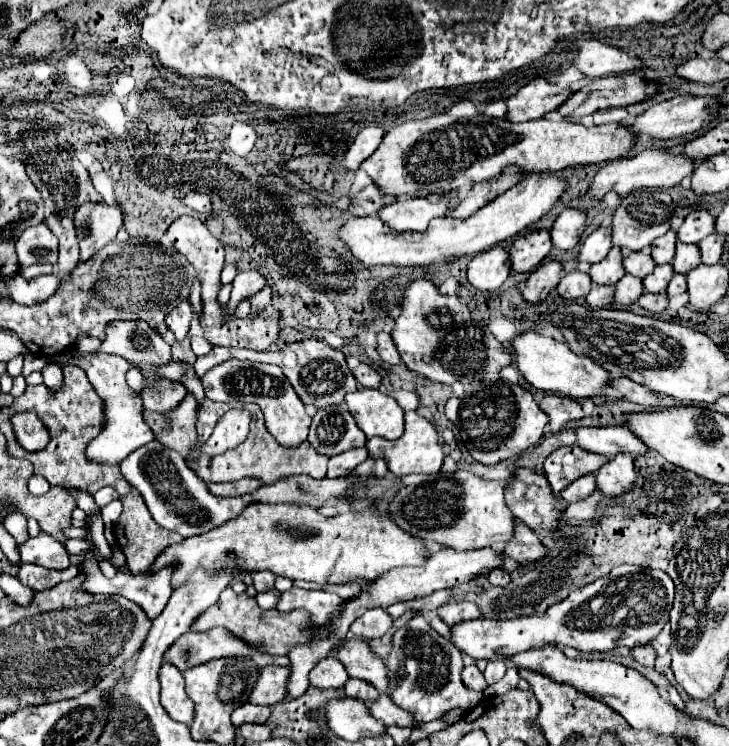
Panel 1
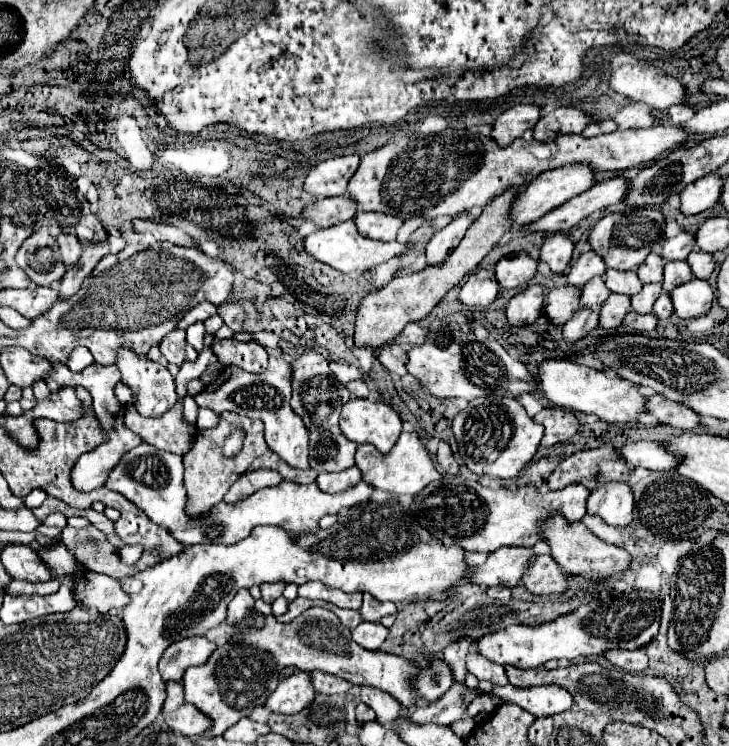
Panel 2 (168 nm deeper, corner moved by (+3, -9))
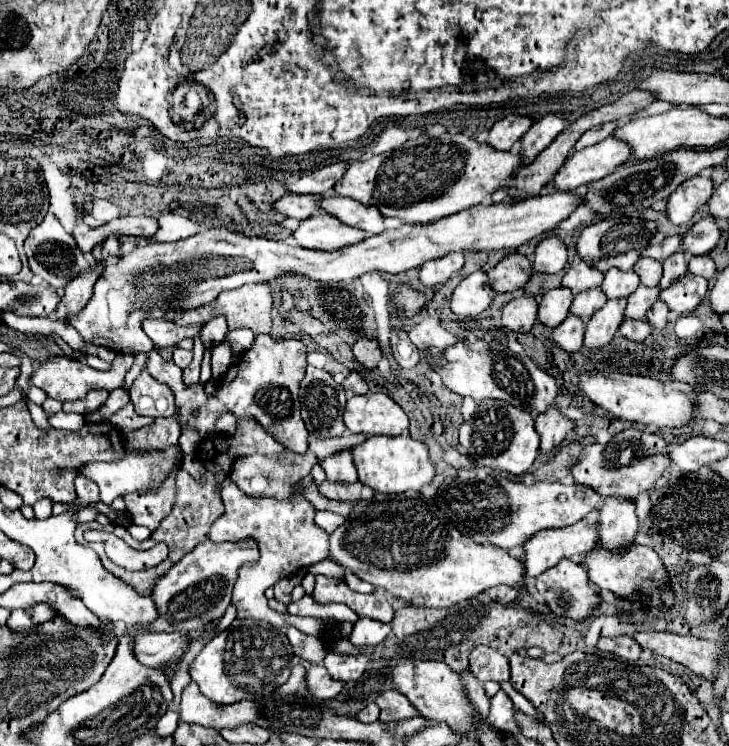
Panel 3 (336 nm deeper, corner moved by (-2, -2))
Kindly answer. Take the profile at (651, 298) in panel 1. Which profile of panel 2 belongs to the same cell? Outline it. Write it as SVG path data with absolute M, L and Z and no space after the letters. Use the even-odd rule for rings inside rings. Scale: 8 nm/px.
M629 311L623 319L623 327L627 329L627 333L645 333L645 331L653 331L657 327L657 317L649 315L637 315L633 311Z

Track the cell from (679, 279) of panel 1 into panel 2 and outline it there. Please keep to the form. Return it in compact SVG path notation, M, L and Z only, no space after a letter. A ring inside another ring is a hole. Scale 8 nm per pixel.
M661 293L659 295L659 299L655 301L655 305L653 305L653 315L655 317L659 317L659 319L665 319L665 317L669 317L673 313L673 305L671 305L671 297L667 295L667 293Z

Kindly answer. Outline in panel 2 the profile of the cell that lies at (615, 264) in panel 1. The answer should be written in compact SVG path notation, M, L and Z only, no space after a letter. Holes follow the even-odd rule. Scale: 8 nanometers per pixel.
M595 277L581 289L581 305L587 309L599 309L603 301L609 297L609 289L605 287L603 277Z

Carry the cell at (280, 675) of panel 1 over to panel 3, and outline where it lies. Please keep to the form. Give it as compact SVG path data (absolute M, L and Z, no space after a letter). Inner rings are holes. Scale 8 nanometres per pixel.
M312 664L306 672L306 688L318 700L330 700L342 690L342 682L334 682L322 664Z

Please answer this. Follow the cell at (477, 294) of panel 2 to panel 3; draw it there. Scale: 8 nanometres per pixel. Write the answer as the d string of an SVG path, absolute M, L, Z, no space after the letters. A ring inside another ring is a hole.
M478 270L466 276L452 294L452 312L460 316L460 320L476 318L482 310L492 304L494 290L490 288L488 274Z

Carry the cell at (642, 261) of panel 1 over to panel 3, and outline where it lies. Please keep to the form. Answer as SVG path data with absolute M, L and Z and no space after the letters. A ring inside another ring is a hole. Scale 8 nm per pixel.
M610 268L604 276L602 282L602 290L608 298L626 298L630 296L636 288L640 286L640 278L634 270L630 272L622 272L622 270L614 270Z

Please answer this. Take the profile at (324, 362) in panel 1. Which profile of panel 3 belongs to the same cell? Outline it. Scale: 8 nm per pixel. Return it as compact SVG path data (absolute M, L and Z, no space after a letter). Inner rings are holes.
M314 366L306 368L306 376L300 382L302 418L312 438L342 436L346 426L342 422L346 392L334 382L332 374Z

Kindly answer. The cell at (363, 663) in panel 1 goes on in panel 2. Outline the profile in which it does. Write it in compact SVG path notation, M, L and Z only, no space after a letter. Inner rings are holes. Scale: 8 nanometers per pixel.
M361 687L361 701L377 713L379 723L395 721L397 713L401 711L401 703L397 699L389 697L389 693L383 693L375 687Z

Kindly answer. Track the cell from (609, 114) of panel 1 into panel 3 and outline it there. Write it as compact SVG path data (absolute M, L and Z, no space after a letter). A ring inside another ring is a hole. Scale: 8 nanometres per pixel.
M606 122L606 124L600 124L600 126L590 128L590 130L588 130L586 134L582 134L582 138L576 142L574 150L582 150L582 148L586 148L586 146L590 146L590 144L596 144L596 142L608 138L616 128L618 128L618 122Z

